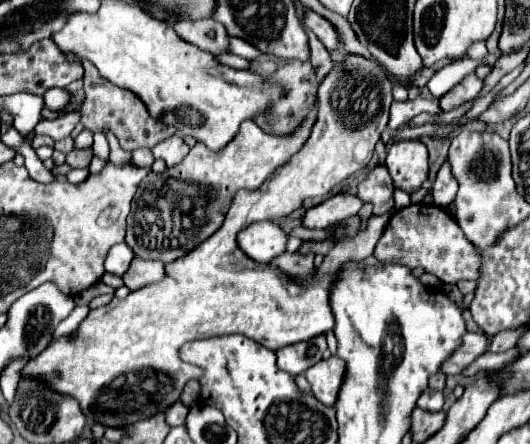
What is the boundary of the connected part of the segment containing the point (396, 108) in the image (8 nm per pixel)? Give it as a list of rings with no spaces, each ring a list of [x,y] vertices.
[[[415,97],[415,99],[407,99],[407,101],[393,101],[391,105],[391,119],[389,119],[389,129],[395,131],[397,127],[405,125],[409,119],[413,119],[415,115],[419,113],[431,113],[431,115],[437,115],[441,109],[439,109],[439,103],[437,101],[427,101],[423,97]]]

